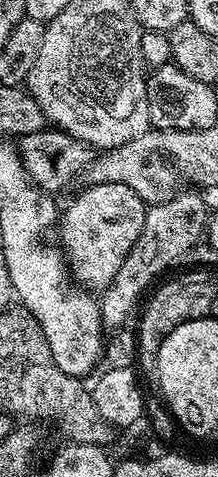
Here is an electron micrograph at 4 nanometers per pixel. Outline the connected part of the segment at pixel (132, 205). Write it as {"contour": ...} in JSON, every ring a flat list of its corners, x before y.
{"contour":[[97,184,88,185,84,194,79,194,67,206,67,211,62,211,57,222,59,230,58,245,65,255,65,261,71,271,71,277,78,285,91,292,102,292,107,285,117,276,117,268,129,256,133,244,137,244,137,236,141,236,141,228,145,228,145,216,148,203,133,192,133,188,125,188,125,184]]}

